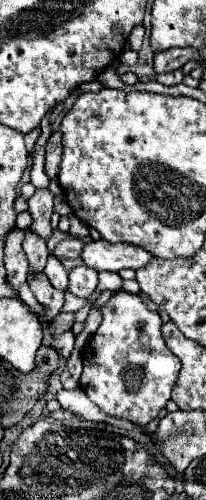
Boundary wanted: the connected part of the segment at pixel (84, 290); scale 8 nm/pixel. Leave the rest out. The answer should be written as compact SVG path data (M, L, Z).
M80 264L70 270L70 284L68 290L80 298L90 298L90 294L98 286L98 272L94 268L88 268L86 264Z

